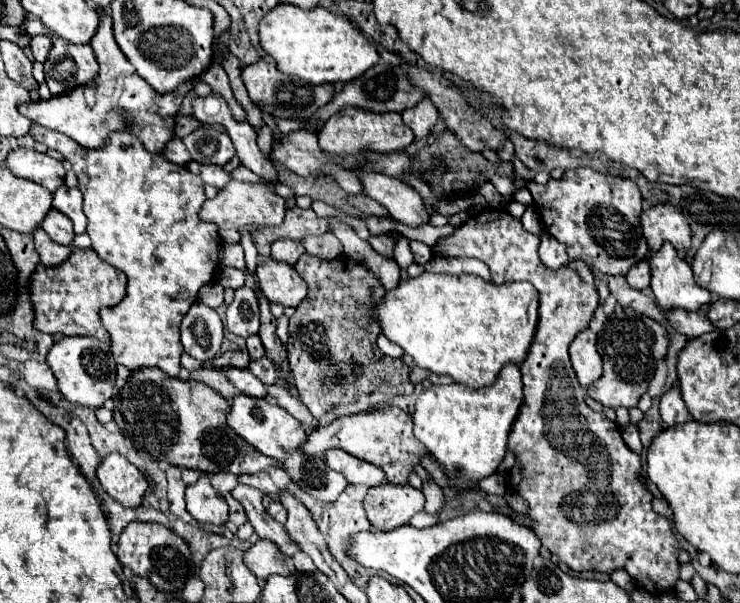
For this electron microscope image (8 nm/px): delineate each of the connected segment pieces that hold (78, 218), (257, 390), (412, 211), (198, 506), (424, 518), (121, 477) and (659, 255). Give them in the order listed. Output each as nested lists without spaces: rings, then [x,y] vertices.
[[[60,186],[52,194],[52,206],[72,220],[76,234],[86,232],[86,216],[82,212],[82,194],[78,188]]]
[[[226,368],[226,376],[230,382],[246,396],[250,398],[266,398],[266,384],[262,384],[250,370],[238,370],[238,368]]]
[[[366,174],[362,178],[362,184],[364,192],[388,208],[394,220],[410,228],[418,228],[430,222],[430,214],[426,212],[420,194],[412,186],[382,174]]]
[[[202,476],[196,484],[186,488],[186,504],[188,504],[188,512],[198,522],[210,522],[220,526],[226,524],[228,520],[228,504],[210,486],[208,476]]]
[[[420,512],[416,514],[412,520],[410,520],[410,526],[418,526],[418,528],[424,528],[424,526],[434,526],[438,522],[438,514],[430,516],[426,512]]]
[[[110,454],[102,458],[96,468],[96,476],[102,488],[118,500],[122,506],[136,508],[142,502],[142,496],[148,488],[146,478],[140,474],[136,466],[132,466],[124,456]]]
[[[664,242],[660,250],[652,250],[648,262],[652,272],[650,286],[662,310],[698,310],[710,302],[710,292],[694,282],[690,264],[676,254],[670,242]]]

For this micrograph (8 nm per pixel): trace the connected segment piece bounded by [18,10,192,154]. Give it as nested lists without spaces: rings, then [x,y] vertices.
[[[98,10],[98,14],[100,24],[90,40],[96,62],[100,66],[98,76],[88,84],[52,96],[50,100],[26,102],[18,106],[18,112],[44,128],[70,136],[84,148],[104,148],[112,132],[128,132],[136,136],[150,154],[156,154],[174,136],[174,118],[186,92],[192,90],[192,82],[186,82],[186,86],[178,86],[178,90],[170,94],[154,94],[154,90],[150,90],[150,86],[146,86],[146,82],[138,76],[134,66],[130,66],[122,50],[118,50],[118,44],[112,36],[112,18],[104,10]]]

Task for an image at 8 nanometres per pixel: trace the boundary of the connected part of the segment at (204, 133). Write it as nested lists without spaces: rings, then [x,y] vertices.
[[[200,126],[186,138],[182,138],[186,150],[190,152],[192,160],[202,164],[224,166],[236,154],[234,144],[226,132],[218,132],[212,126]]]

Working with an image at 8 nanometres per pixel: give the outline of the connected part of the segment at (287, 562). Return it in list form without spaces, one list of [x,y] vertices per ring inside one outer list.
[[[258,540],[244,552],[244,564],[256,578],[268,578],[272,574],[290,574],[294,572],[292,558],[284,556],[272,542]]]

